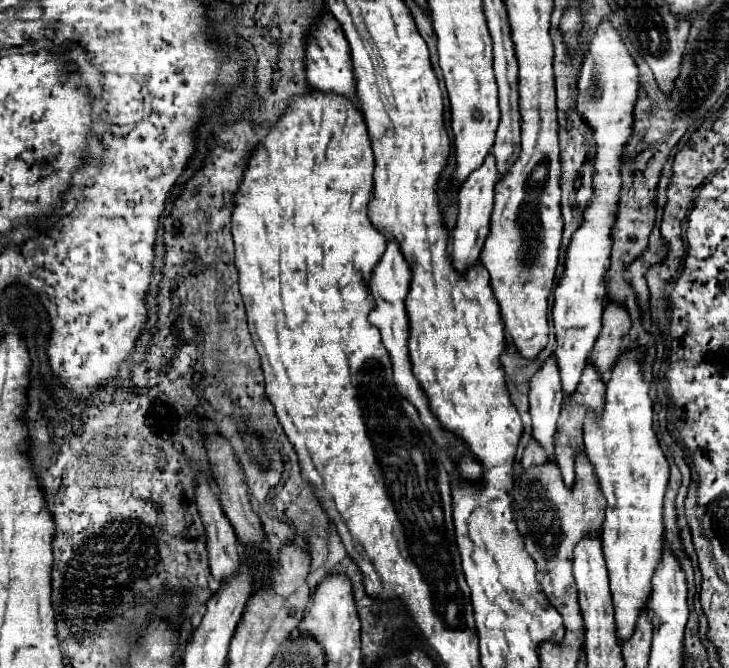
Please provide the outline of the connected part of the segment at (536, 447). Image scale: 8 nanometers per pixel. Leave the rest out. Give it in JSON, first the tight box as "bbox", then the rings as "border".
{"bbox":[522,438,548,468],"border":[[[534,438],[528,442],[526,450],[524,450],[524,458],[522,458],[522,468],[530,466],[530,464],[542,464],[546,462],[548,456],[546,456],[546,450],[542,448],[540,442],[536,442]]]}

